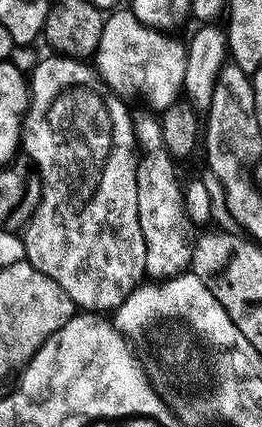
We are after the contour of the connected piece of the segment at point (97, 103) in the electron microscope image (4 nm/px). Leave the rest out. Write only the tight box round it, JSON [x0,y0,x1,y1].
[22,56,146,312]

